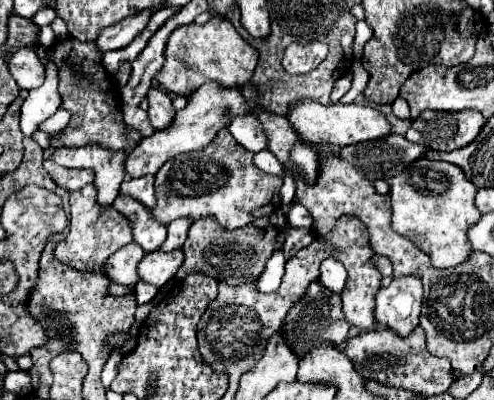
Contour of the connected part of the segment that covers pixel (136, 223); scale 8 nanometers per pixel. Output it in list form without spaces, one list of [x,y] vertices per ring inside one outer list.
[[[118,197],[114,201],[114,209],[126,215],[126,219],[130,219],[134,243],[138,243],[146,253],[160,249],[166,239],[166,225],[156,223],[150,215],[150,209],[146,209],[132,197]]]

